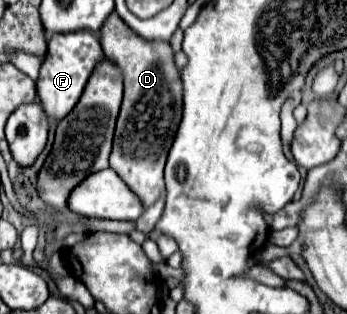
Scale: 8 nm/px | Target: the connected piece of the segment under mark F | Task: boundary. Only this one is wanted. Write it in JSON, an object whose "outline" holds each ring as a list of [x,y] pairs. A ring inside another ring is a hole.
{"outline":[[[91,31],[61,33],[49,39],[47,55],[37,79],[37,97],[41,105],[45,105],[45,115],[49,115],[49,119],[63,119],[75,107],[91,71],[101,61],[99,57],[103,57],[103,49],[97,35]]]}

